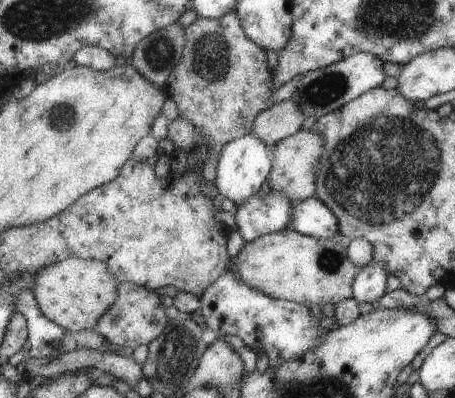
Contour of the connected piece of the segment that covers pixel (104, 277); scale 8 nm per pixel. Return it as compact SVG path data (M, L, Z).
M69 257L47 265L33 280L32 294L36 307L48 321L69 332L93 329L100 317L117 297L118 282L103 263L91 259Z

